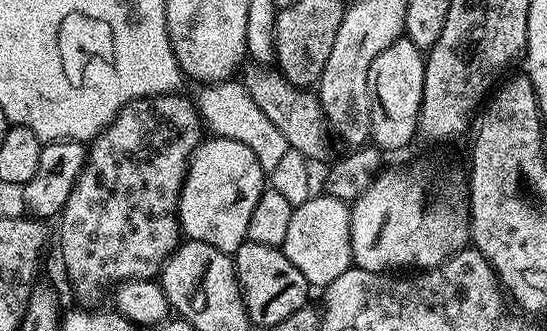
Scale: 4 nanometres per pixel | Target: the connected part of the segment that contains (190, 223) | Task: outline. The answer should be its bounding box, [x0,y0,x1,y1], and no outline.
[177,137,267,255]

